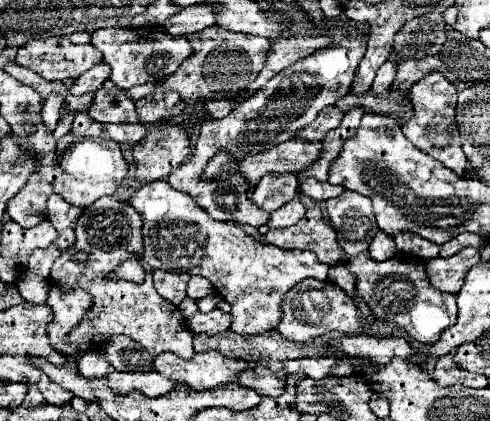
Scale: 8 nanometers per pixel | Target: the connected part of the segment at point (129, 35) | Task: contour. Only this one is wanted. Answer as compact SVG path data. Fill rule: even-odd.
M100 28L92 34L90 44L104 54L104 62L112 68L114 86L128 90L138 84L150 84L174 74L192 54L192 46L184 36L170 36L160 28Z

